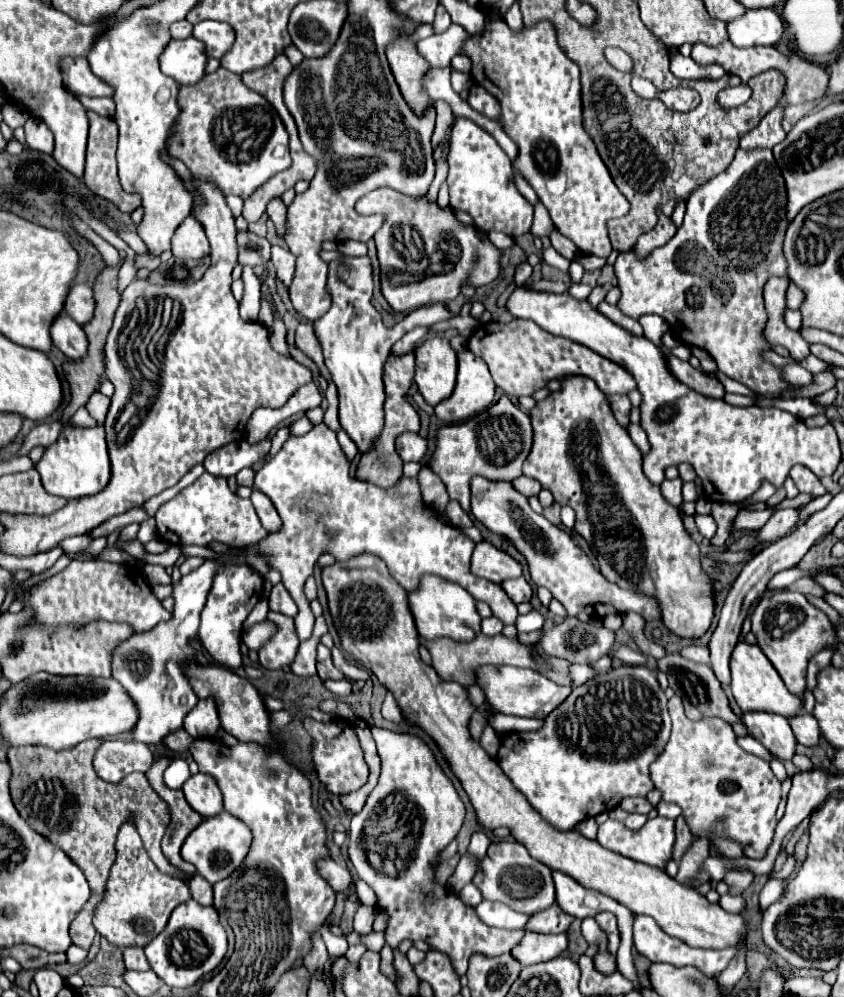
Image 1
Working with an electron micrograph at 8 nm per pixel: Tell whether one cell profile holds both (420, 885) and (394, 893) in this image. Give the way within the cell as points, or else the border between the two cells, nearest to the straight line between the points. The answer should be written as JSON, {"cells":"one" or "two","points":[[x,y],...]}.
{"cells":"one","points":[[409,895]]}

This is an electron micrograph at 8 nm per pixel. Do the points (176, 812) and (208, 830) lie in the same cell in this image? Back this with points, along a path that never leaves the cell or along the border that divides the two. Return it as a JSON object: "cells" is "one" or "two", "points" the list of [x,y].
{"cells":"two","points":[[197,873],[196,867],[193,864],[182,860],[180,852],[184,840],[186,840],[194,828],[197,828],[202,823],[203,819]]}

